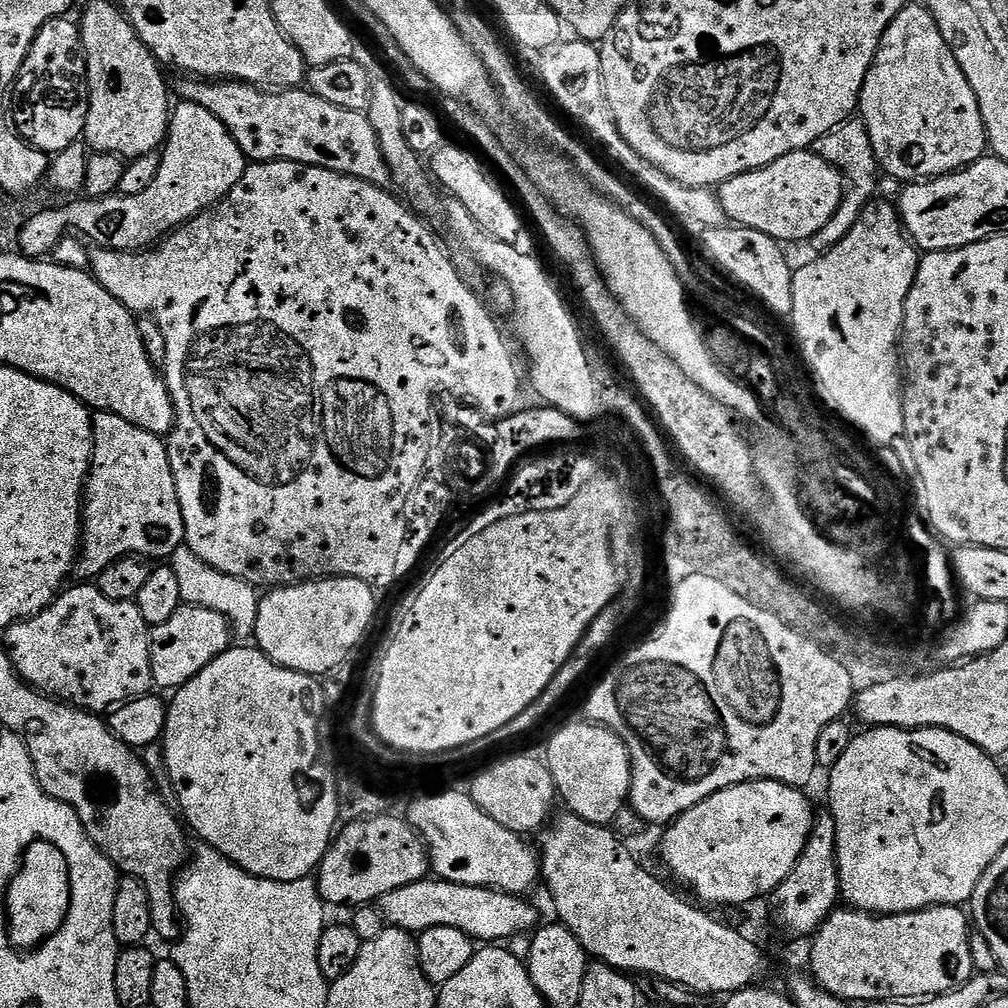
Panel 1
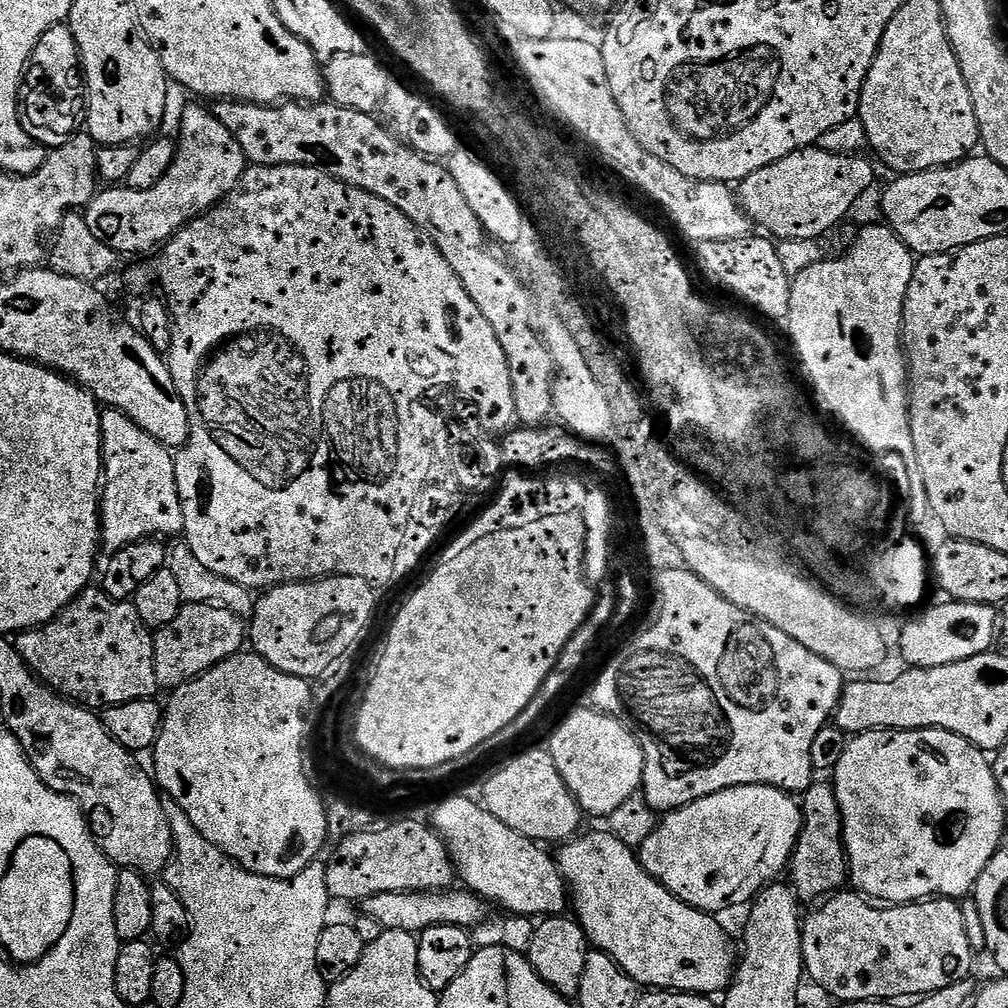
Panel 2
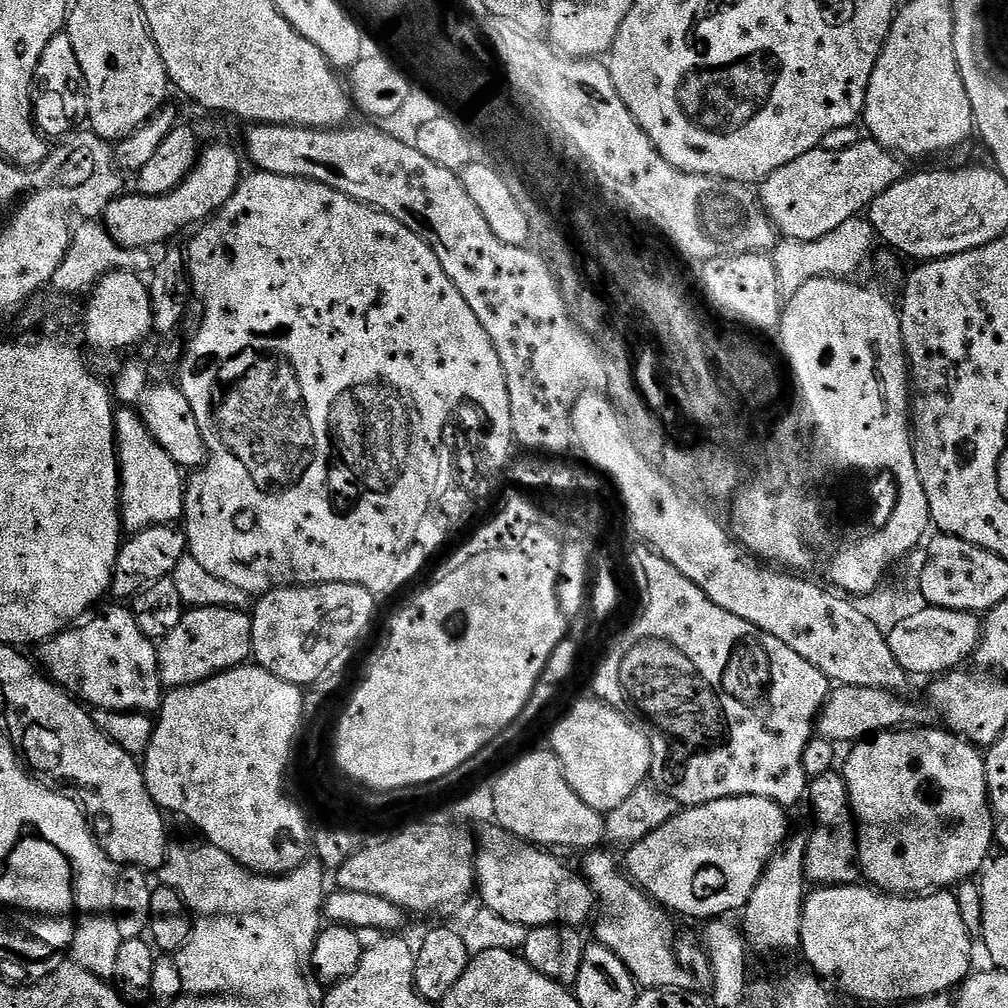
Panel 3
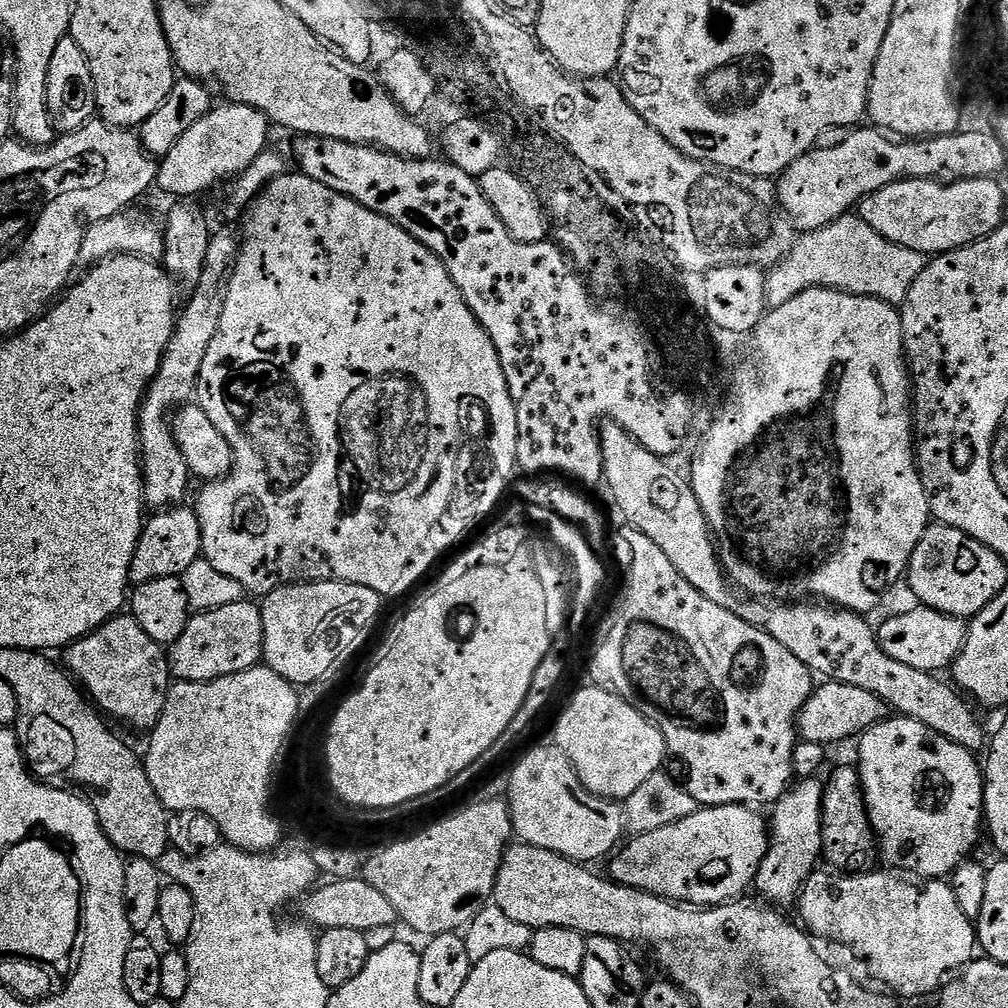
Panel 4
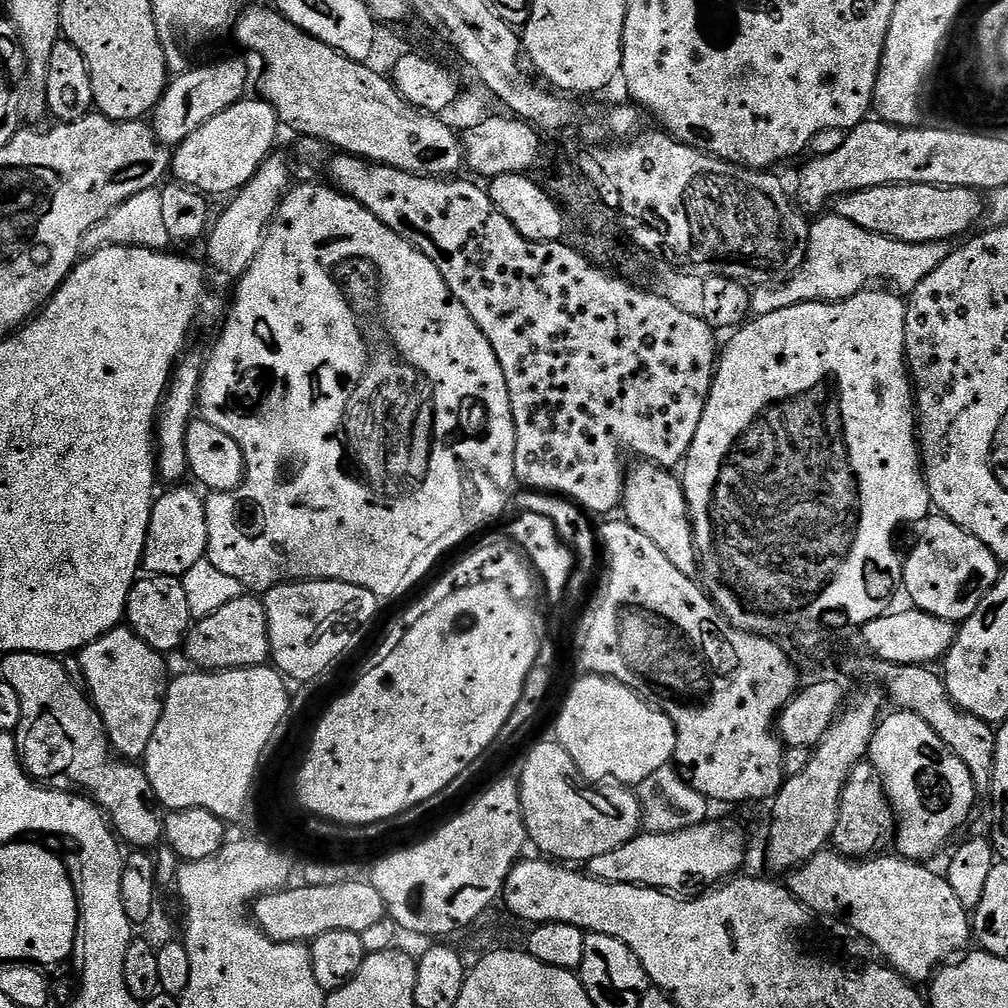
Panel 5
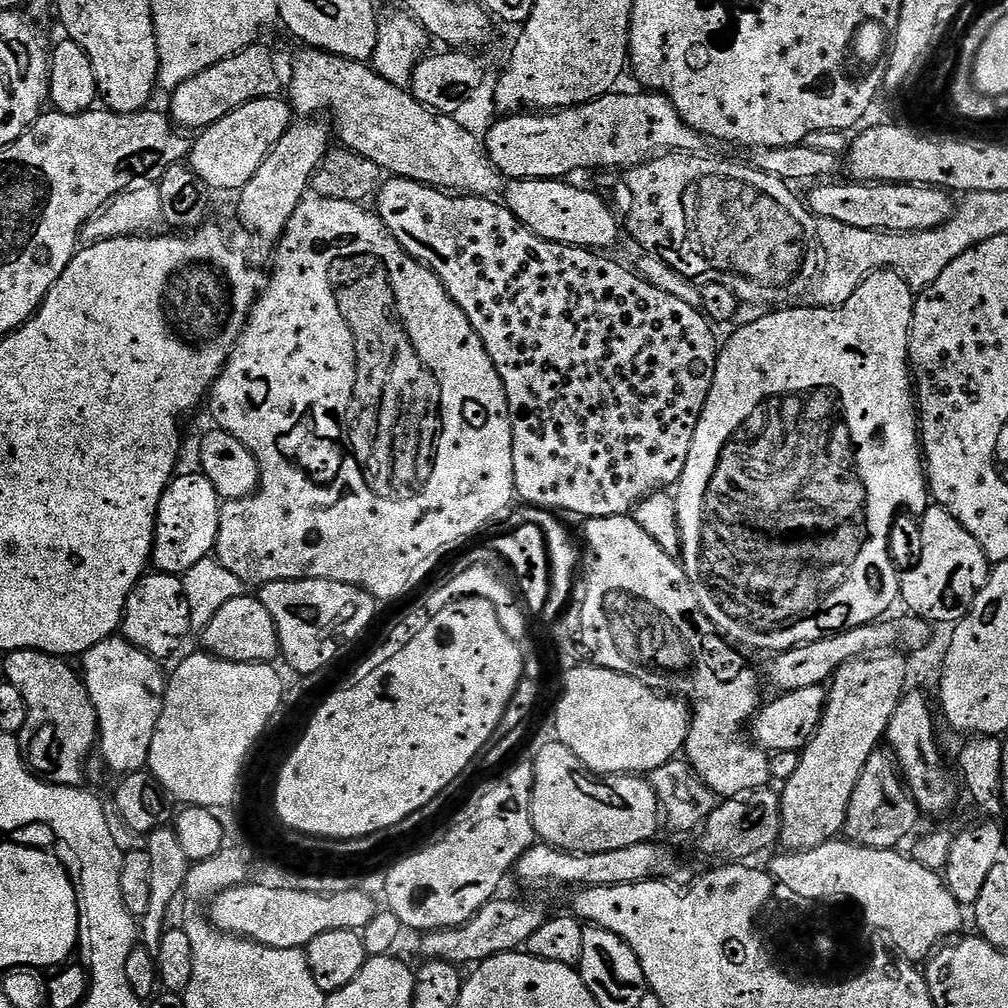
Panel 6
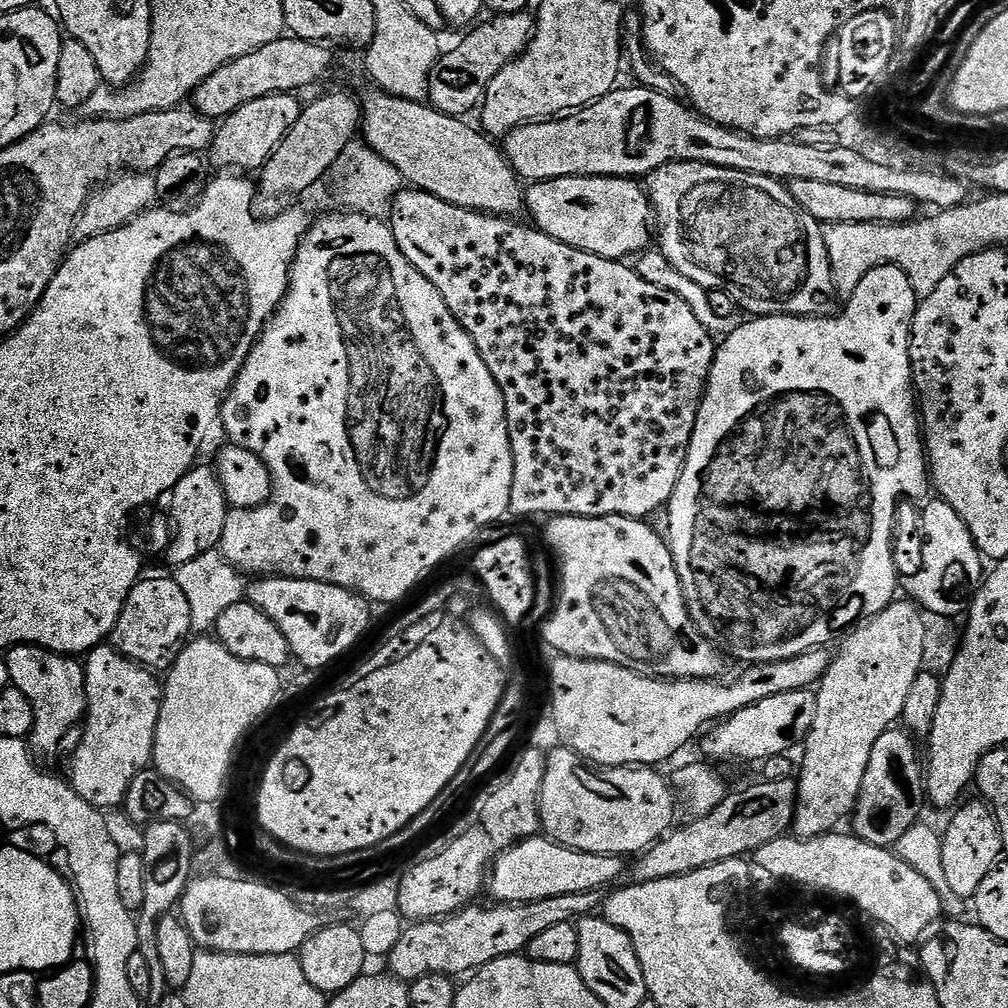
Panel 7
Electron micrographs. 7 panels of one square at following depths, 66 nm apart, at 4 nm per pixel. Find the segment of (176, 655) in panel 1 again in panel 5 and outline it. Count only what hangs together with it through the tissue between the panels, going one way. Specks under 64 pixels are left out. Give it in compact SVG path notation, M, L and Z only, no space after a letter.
M245 594L234 602L226 602L222 610L214 610L214 614L195 621L188 639L182 645L182 652L188 655L188 660L192 663L189 665L193 669L206 672L225 672L231 668L258 668L267 665L272 647L263 599Z

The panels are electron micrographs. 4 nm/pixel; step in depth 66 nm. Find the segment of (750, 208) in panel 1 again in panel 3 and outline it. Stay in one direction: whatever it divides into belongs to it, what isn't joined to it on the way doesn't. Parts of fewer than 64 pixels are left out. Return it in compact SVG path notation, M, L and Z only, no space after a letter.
M862 138L854 146L842 150L819 147L771 172L759 185L758 195L781 237L810 242L814 238L822 238L822 234L830 234L830 230L842 226L842 222L861 215L872 205L874 198L878 198L887 188L903 180L906 175L903 163L905 164L905 161L897 153L889 152L871 138Z

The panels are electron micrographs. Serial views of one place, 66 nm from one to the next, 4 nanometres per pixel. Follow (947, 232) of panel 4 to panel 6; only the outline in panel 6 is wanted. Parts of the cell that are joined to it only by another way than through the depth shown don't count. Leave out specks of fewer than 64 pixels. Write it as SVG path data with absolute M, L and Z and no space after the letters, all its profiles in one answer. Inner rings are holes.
M820 182L809 196L806 207L821 220L858 226L875 232L921 232L945 224L954 211L954 200L945 189L918 184L878 184L875 182ZM952 200L953 204L952 204Z

